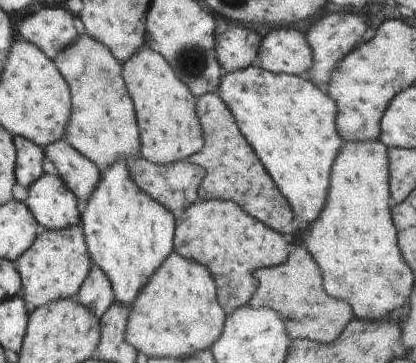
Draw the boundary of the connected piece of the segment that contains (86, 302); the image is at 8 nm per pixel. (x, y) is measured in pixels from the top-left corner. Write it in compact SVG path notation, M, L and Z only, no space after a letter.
M94 264L75 296L83 306L87 306L99 319L115 302L111 282Z

